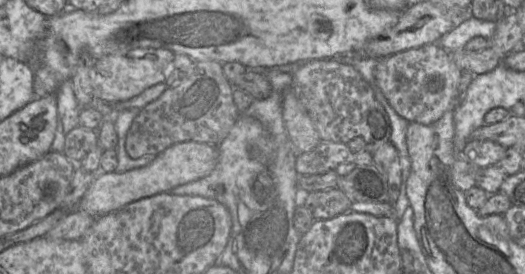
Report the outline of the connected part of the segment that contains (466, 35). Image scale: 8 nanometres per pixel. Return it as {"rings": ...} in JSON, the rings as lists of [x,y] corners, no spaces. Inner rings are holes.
{"rings":[[[471,17],[443,35],[437,44],[448,52],[464,50],[466,44],[475,37],[492,39],[496,28],[496,22]]]}

